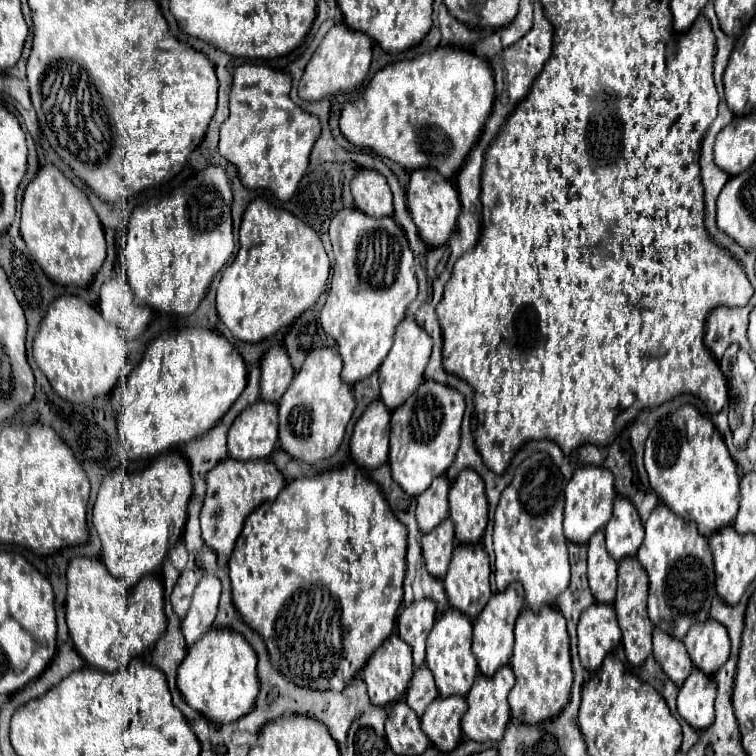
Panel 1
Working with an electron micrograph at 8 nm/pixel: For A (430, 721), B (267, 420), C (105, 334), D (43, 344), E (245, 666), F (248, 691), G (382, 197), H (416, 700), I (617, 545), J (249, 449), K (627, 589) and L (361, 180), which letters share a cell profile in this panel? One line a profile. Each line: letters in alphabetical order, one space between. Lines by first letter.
A
B J
C D
E F
G L
H
I
K

